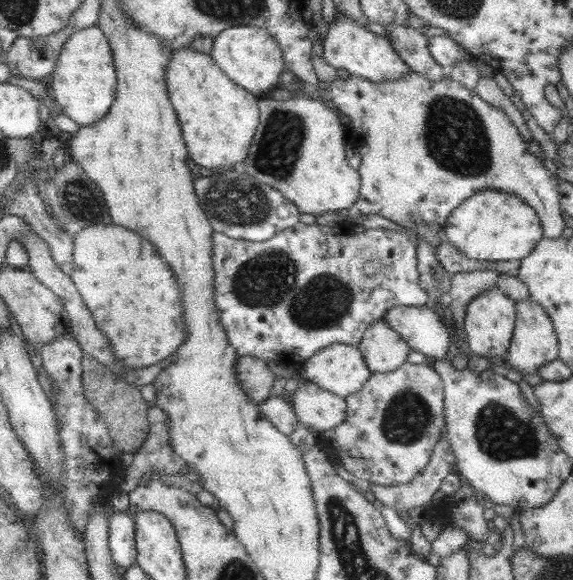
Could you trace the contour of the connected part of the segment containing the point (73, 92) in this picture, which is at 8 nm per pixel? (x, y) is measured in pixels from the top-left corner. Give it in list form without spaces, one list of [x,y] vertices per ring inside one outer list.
[[[99,26],[77,31],[71,36],[71,41],[61,53],[49,87],[65,113],[82,126],[92,126],[108,117],[119,95],[120,72],[111,41]]]

